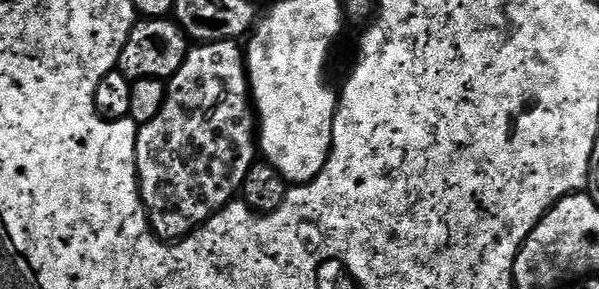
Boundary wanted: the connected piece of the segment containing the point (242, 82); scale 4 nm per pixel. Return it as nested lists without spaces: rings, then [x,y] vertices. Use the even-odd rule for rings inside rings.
[[[236,40],[232,41],[207,41],[197,43],[189,50],[189,54],[183,59],[179,71],[175,71],[173,77],[168,78],[166,84],[166,97],[159,113],[150,122],[140,126],[137,131],[137,182],[141,188],[141,201],[145,204],[145,211],[149,214],[149,226],[153,232],[163,241],[180,241],[188,233],[198,229],[212,213],[218,213],[222,207],[228,205],[240,194],[243,179],[247,179],[247,171],[253,162],[259,157],[259,122],[255,116],[255,110],[249,92],[249,71],[245,68],[245,54],[242,46]]]

